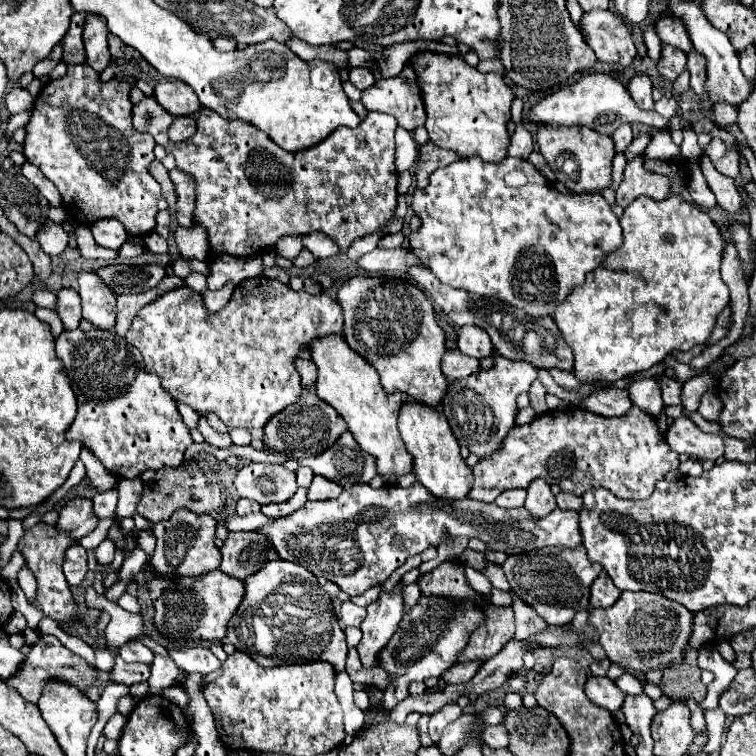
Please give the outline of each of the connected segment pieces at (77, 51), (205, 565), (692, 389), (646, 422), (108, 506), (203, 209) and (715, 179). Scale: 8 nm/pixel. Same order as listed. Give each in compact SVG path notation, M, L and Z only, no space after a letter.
M73 14L69 30L63 38L63 62L65 64L83 64L85 62L85 48L83 48L83 26L87 14Z
M177 510L173 518L153 526L157 548L149 558L151 570L157 576L169 578L169 580L177 580L183 576L199 578L211 570L217 570L221 562L221 552L215 546L215 526L217 522L209 514L197 516L197 514L189 514L189 510Z
M701 372L699 376L687 380L687 382L683 384L683 394L681 394L681 398L683 398L683 408L687 408L687 410L697 410L701 396L703 396L707 390L715 388L715 386L717 386L717 382L713 382L713 376L709 376L707 372Z
M567 406L553 412L549 410L529 424L513 426L507 438L503 440L501 448L475 464L473 468L475 484L469 498L481 502L495 502L495 498L503 490L527 488L535 478L543 478L547 484L557 484L563 492L571 492L577 496L583 496L587 490L593 488L607 488L619 498L645 500L649 498L649 494L653 494L655 484L663 480L665 472L675 470L677 466L679 466L679 454L673 452L659 434L657 420L641 412L639 408L631 408L629 414L621 418L605 418L579 406Z
M107 490L107 492L99 492L93 498L93 514L103 520L115 514L115 506L117 506L117 492L115 490Z
M201 108L199 118L197 118L197 132L191 138L173 144L171 154L175 156L177 168L181 172L189 174L191 178L195 178L195 182L197 182L197 190L195 190L197 200L195 200L195 210L193 210L193 222L199 224L199 226L203 226L207 230L207 240L209 240L209 248L211 248L209 254L213 254L213 256L229 254L229 256L235 256L235 258L247 258L247 256L255 256L255 254L265 252L269 246L275 246L277 240L283 238L283 236L305 236L305 234L311 234L315 230L325 232L329 238L333 238L333 242L339 246L341 252L347 252L349 246L357 238L363 238L367 234L373 234L373 232L379 232L379 230L383 230L383 234L395 234L395 232L403 230L403 220L395 218L397 196L399 196L397 194L397 170L395 170L395 164L393 164L393 156L395 156L395 140L393 140L393 136L395 136L395 130L397 130L397 122L395 122L393 116L369 112L361 120L361 124L357 128L353 128L353 130L351 128L337 128L323 142L319 142L317 146L313 146L309 150L285 152L267 134L261 134L261 130L249 126L247 122L225 120L219 114L213 114L211 110Z
M703 156L703 158L699 160L699 166L701 166L701 172L703 172L705 180L707 180L707 186L709 186L711 192L715 194L719 206L725 208L731 216L737 216L739 210L741 210L743 196L737 192L735 180L729 178L729 176L719 174L719 172L715 170L713 162L711 162L707 156Z

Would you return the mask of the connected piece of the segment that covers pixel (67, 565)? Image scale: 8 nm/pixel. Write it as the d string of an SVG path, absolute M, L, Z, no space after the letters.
M81 544L69 546L63 556L63 572L69 585L78 586L87 574L87 550Z

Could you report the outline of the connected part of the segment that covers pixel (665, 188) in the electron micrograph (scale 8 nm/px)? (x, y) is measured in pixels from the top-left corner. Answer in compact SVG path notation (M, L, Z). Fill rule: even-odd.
M635 156L631 162L627 162L623 182L615 192L617 192L617 204L621 208L627 208L641 194L653 200L665 200L671 194L671 184L667 176L645 170L643 156Z

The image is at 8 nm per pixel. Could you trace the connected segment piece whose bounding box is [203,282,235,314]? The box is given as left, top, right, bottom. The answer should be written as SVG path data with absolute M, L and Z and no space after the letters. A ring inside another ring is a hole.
M229 282L227 286L223 286L223 288L217 290L217 292L205 292L205 294L203 294L203 300L205 300L207 314L215 314L215 312L219 312L219 310L229 302L233 290L235 290L235 284Z

